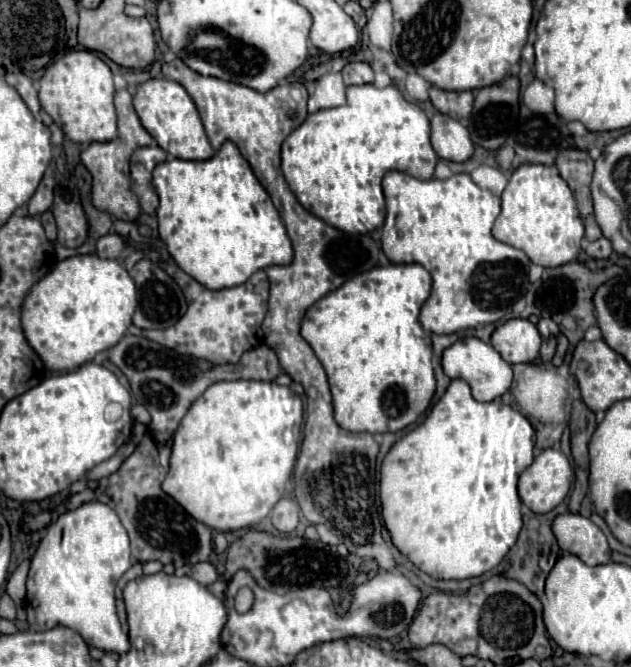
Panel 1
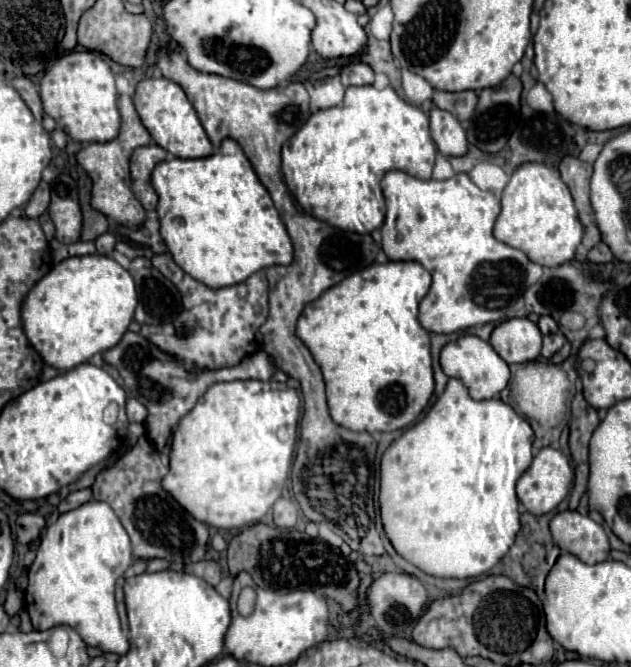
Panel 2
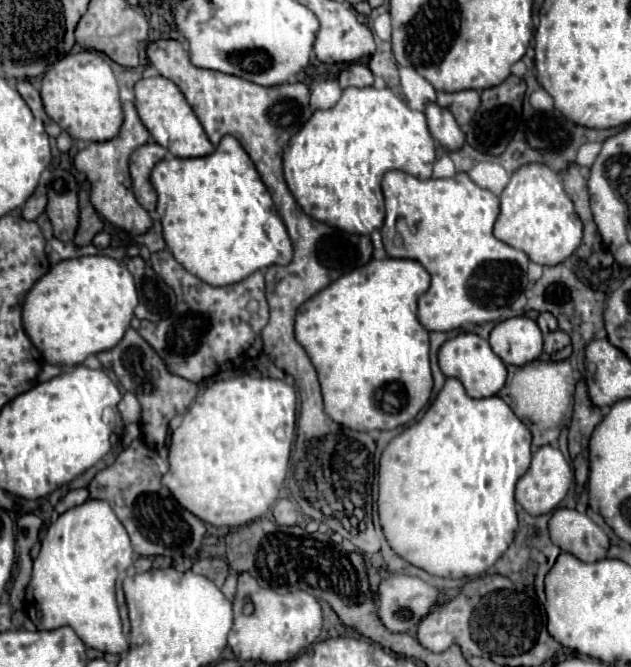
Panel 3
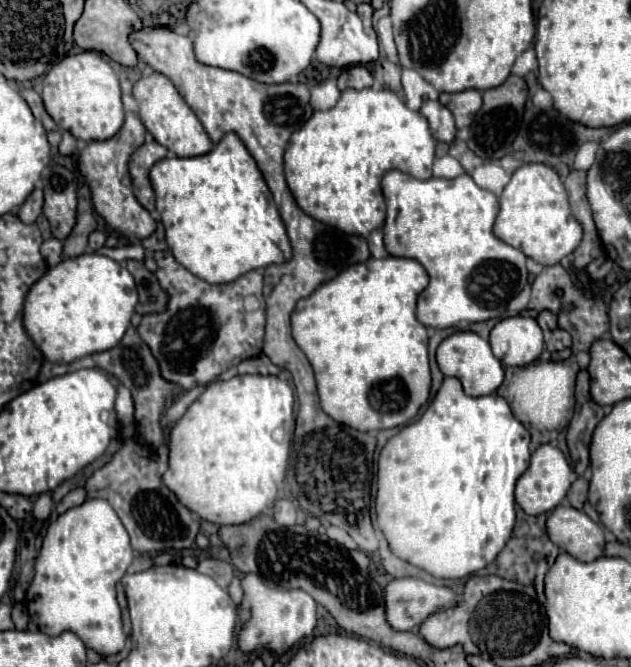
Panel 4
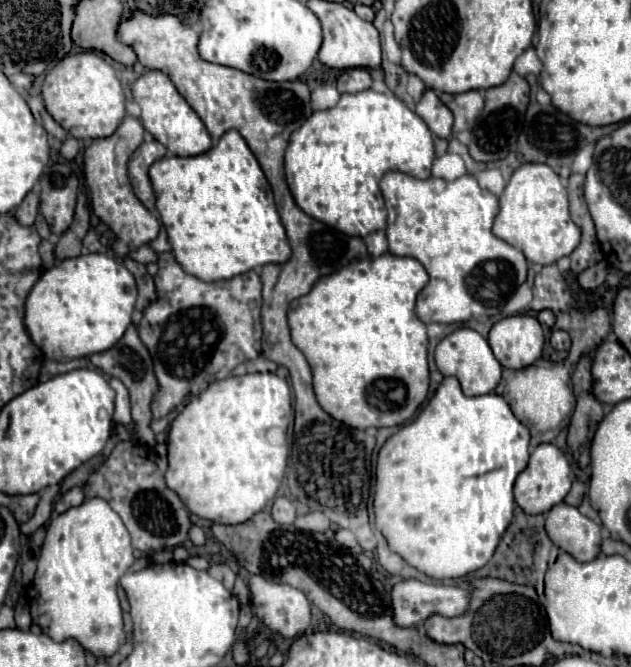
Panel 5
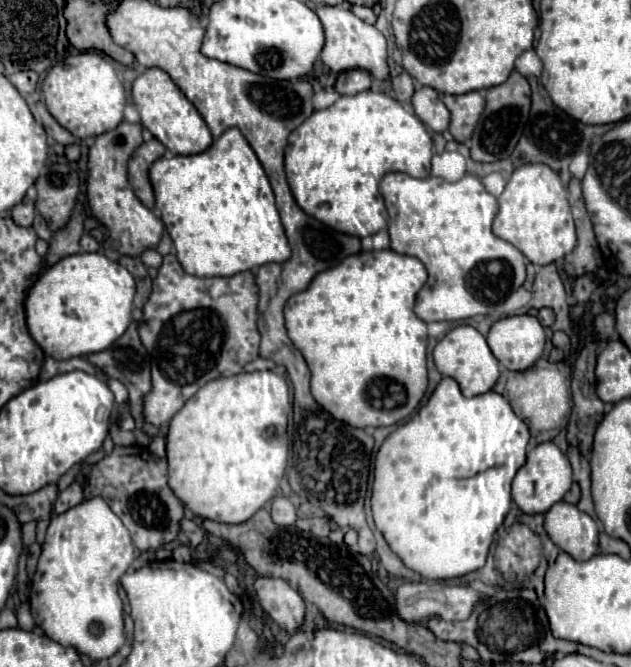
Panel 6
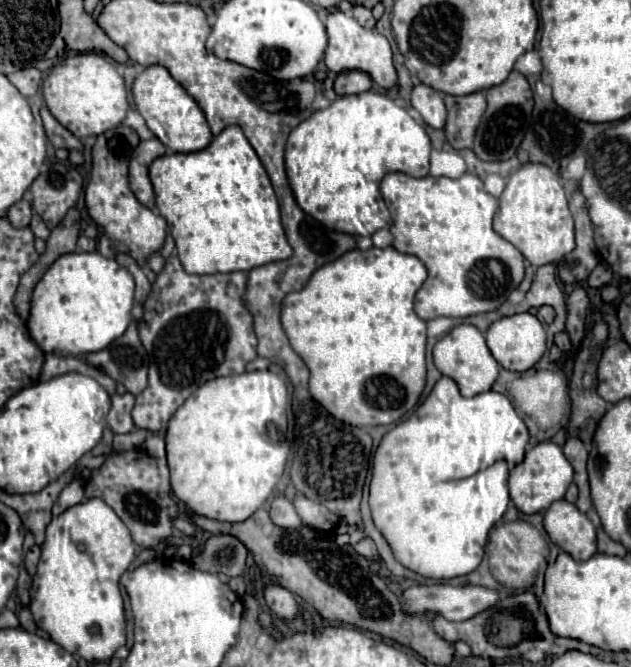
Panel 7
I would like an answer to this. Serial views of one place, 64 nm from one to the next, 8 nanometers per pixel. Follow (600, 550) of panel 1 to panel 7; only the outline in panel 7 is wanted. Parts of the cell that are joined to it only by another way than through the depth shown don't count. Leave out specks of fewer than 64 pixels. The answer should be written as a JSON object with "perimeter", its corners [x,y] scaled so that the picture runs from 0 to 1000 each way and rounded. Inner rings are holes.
{"perimeter":[[[878,753],[862,771],[862,792],[872,810],[910,840],[932,840],[945,831],[945,792],[910,756]]]}

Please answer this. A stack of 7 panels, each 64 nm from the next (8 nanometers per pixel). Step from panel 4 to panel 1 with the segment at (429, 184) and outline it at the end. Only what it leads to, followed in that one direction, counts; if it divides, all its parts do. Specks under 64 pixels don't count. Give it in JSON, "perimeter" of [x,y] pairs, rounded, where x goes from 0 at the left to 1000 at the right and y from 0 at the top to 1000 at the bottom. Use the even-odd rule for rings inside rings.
{"perimeter":[[[621,255],[621,258],[615,258],[615,261],[609,264],[605,282],[609,282],[609,294],[612,294],[612,312],[615,312],[615,318],[612,318],[612,333],[609,333],[609,348],[605,348],[605,375],[609,375],[609,381],[612,381],[615,390],[624,393],[624,396],[666,396],[666,399],[672,399],[672,402],[681,408],[685,420],[688,420],[688,435],[685,435],[685,441],[681,441],[681,447],[672,453],[669,468],[666,468],[666,486],[669,486],[669,492],[672,492],[675,498],[685,498],[685,501],[716,501],[716,498],[732,495],[732,492],[751,492],[751,489],[758,489],[758,486],[780,486],[780,483],[789,483],[789,480],[796,480],[796,471],[802,474],[802,471],[811,465],[815,453],[818,453],[824,444],[834,441],[837,426],[840,426],[840,423],[837,423],[837,399],[840,399],[837,384],[834,384],[827,375],[821,375],[821,372],[811,372],[811,369],[805,369],[805,366],[799,366],[799,363],[789,363],[789,360],[780,354],[780,348],[777,348],[777,345],[780,345],[780,336],[783,336],[783,330],[786,330],[786,324],[792,321],[792,297],[789,297],[789,294],[783,294],[783,291],[773,288],[773,285],[764,285],[742,261],[719,261],[719,264],[710,267],[710,270],[691,270],[691,267],[685,267],[685,270],[659,270],[659,267],[647,264],[647,261],[640,261],[640,258]]]}

